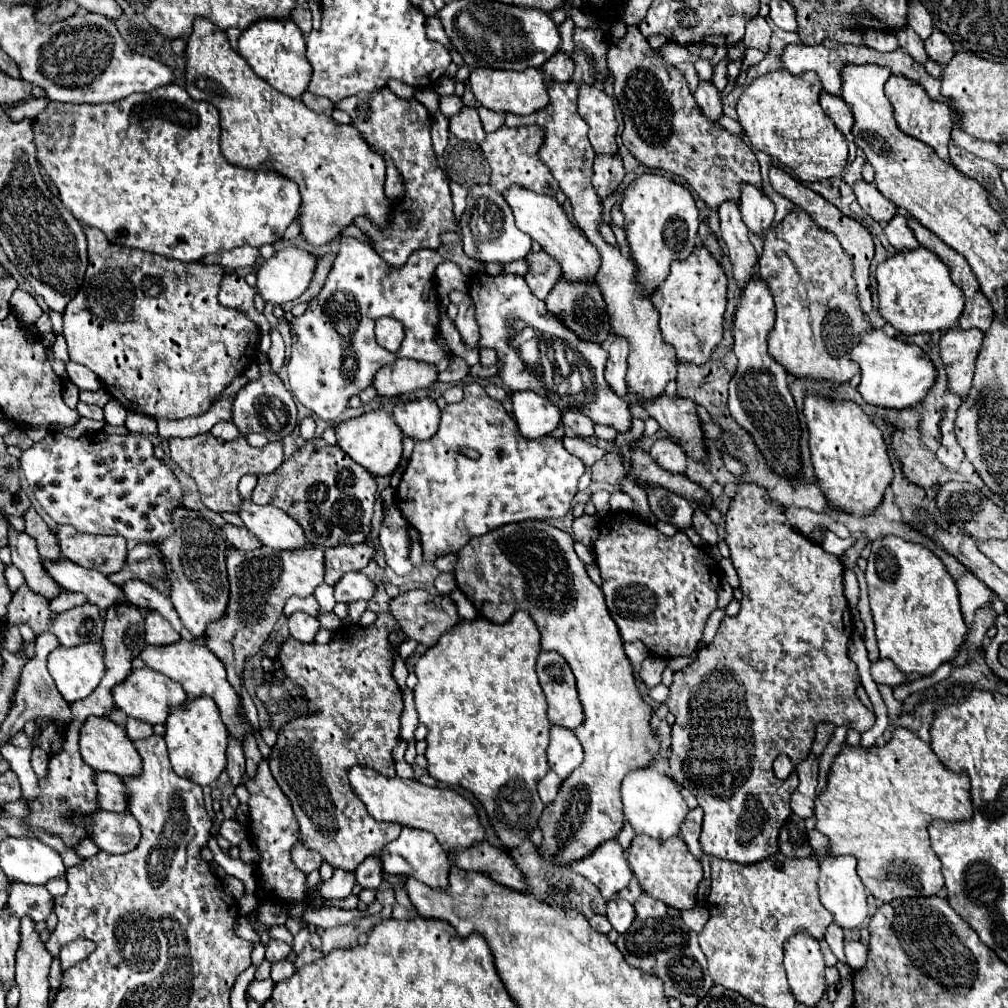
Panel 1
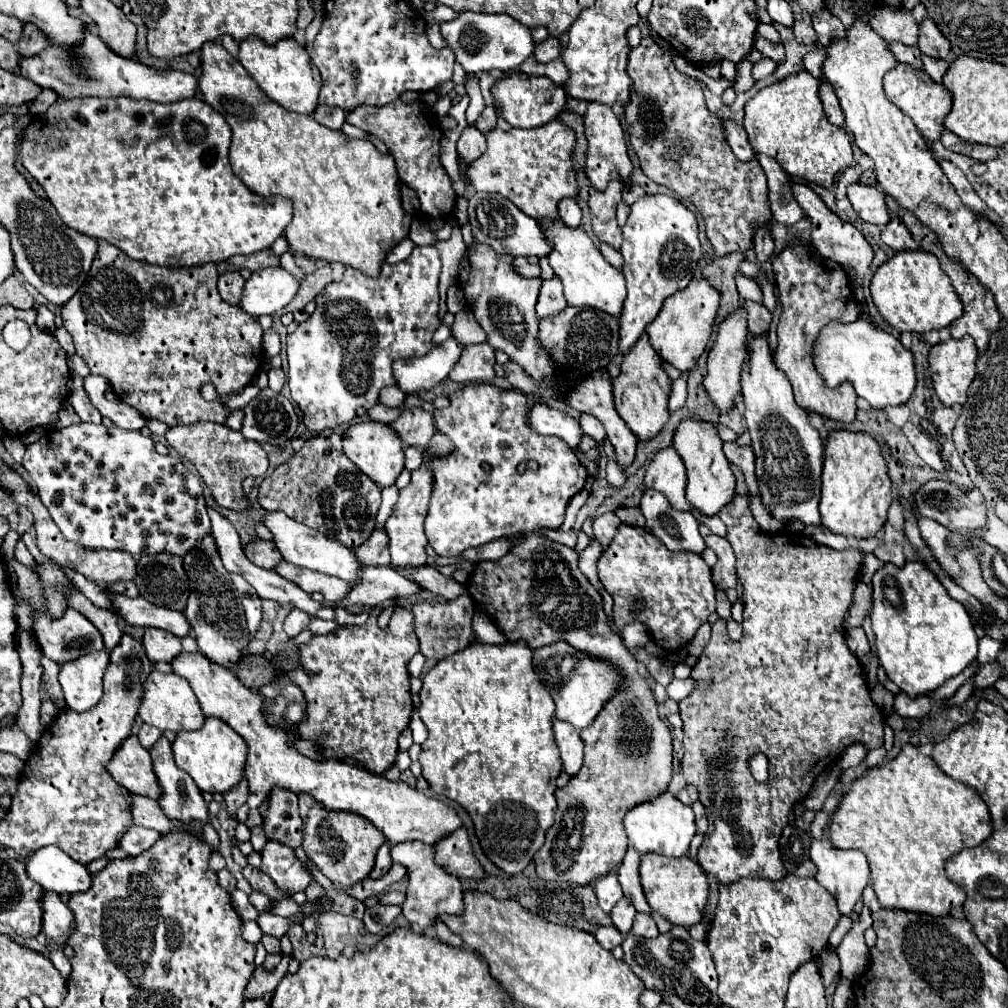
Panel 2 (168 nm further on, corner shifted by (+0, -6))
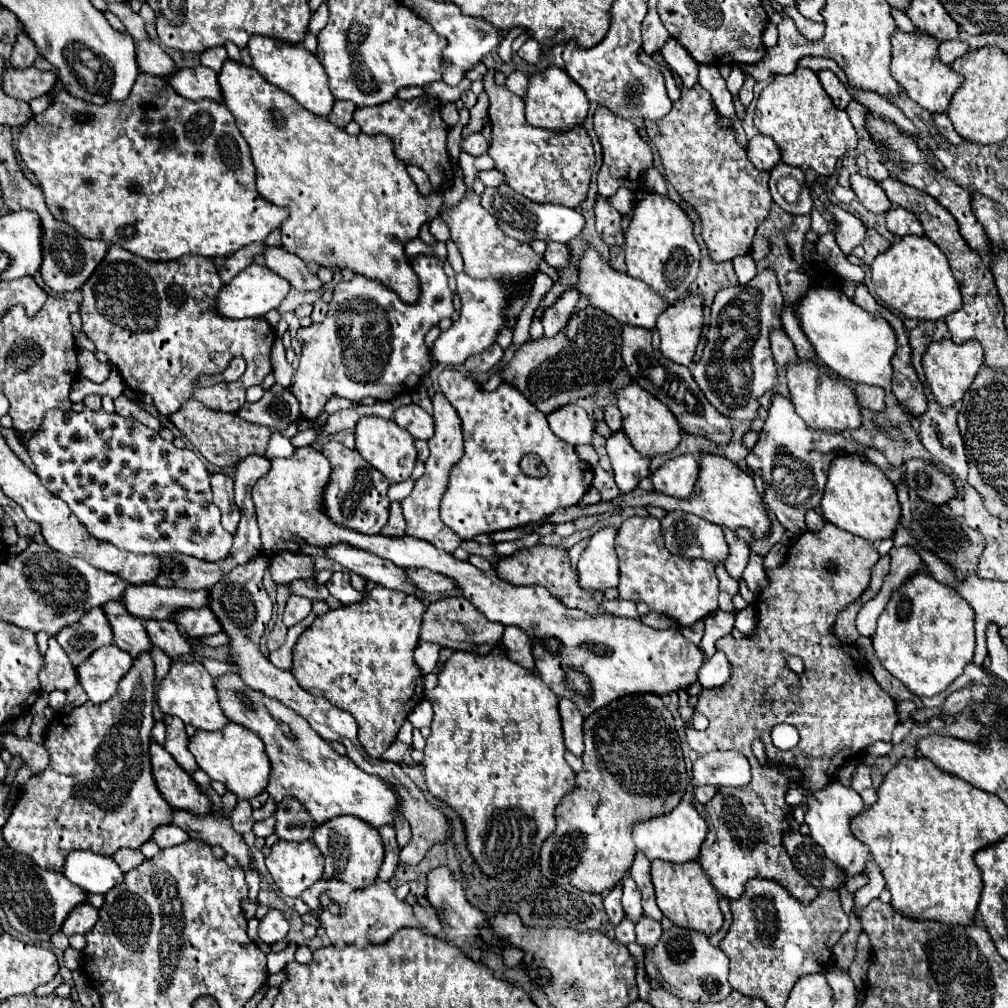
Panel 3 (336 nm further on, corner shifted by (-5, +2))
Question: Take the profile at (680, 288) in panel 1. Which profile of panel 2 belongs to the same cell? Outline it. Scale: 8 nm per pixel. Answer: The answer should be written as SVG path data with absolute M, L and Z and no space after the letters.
M693 277L693 281L687 285L687 289L677 291L675 295L667 297L659 315L655 321L647 325L647 335L653 345L653 349L673 367L677 367L681 373L689 373L697 367L699 357L705 353L705 347L709 343L717 309L719 309L719 291L705 279L705 277Z

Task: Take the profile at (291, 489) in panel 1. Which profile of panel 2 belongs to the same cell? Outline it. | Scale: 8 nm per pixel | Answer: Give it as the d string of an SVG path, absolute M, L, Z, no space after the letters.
M315 435L303 449L293 453L283 465L259 485L257 503L267 511L283 511L297 523L333 537L345 547L359 547L375 529L375 515L381 505L381 489L361 473L345 453L331 447L329 439Z

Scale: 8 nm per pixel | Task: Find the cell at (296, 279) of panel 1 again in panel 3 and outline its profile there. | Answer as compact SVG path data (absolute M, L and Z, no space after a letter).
M250 265L242 273L238 273L230 283L222 285L216 297L216 311L228 319L248 319L248 317L264 317L268 311L278 309L282 299L288 295L288 281L276 277L268 267Z

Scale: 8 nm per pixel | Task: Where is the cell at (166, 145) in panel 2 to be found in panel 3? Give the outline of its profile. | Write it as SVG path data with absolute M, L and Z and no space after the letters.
M140 73L130 97L126 99L126 105L130 107L130 113L128 113L126 119L120 119L120 117L116 117L116 103L112 103L112 101L108 105L92 105L92 103L80 101L76 97L70 97L64 91L58 91L52 99L52 105L44 113L34 115L32 121L28 121L28 125L20 133L20 139L18 139L20 159L36 175L36 179L40 183L40 189L46 197L46 205L48 205L50 213L56 219L72 225L82 237L102 239L110 245L120 245L122 249L128 249L130 253L134 253L138 257L144 257L144 259L150 259L150 261L172 261L172 259L178 259L186 253L196 253L196 255L202 255L202 257L226 257L226 255L242 249L244 245L264 241L268 237L268 233L278 229L282 225L282 221L288 217L286 209L282 209L278 205L272 205L270 201L264 201L258 195L256 181L252 177L250 147L248 147L246 139L242 137L242 133L238 131L234 115L226 109L224 103L188 101L188 99L180 97L168 85L168 81L164 81L160 77Z

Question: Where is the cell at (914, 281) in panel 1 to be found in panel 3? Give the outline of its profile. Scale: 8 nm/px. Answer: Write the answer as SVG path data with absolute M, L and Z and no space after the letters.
M906 235L880 253L872 267L872 283L878 299L890 309L898 311L902 317L932 321L942 319L960 309L962 297L956 279L952 277L946 255L928 237Z

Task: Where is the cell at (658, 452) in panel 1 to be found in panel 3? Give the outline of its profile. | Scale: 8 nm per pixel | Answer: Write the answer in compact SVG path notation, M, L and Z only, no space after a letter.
M680 455L676 459L666 461L656 473L652 473L652 483L656 491L670 495L670 497L688 497L692 487L698 481L700 461L692 455Z

